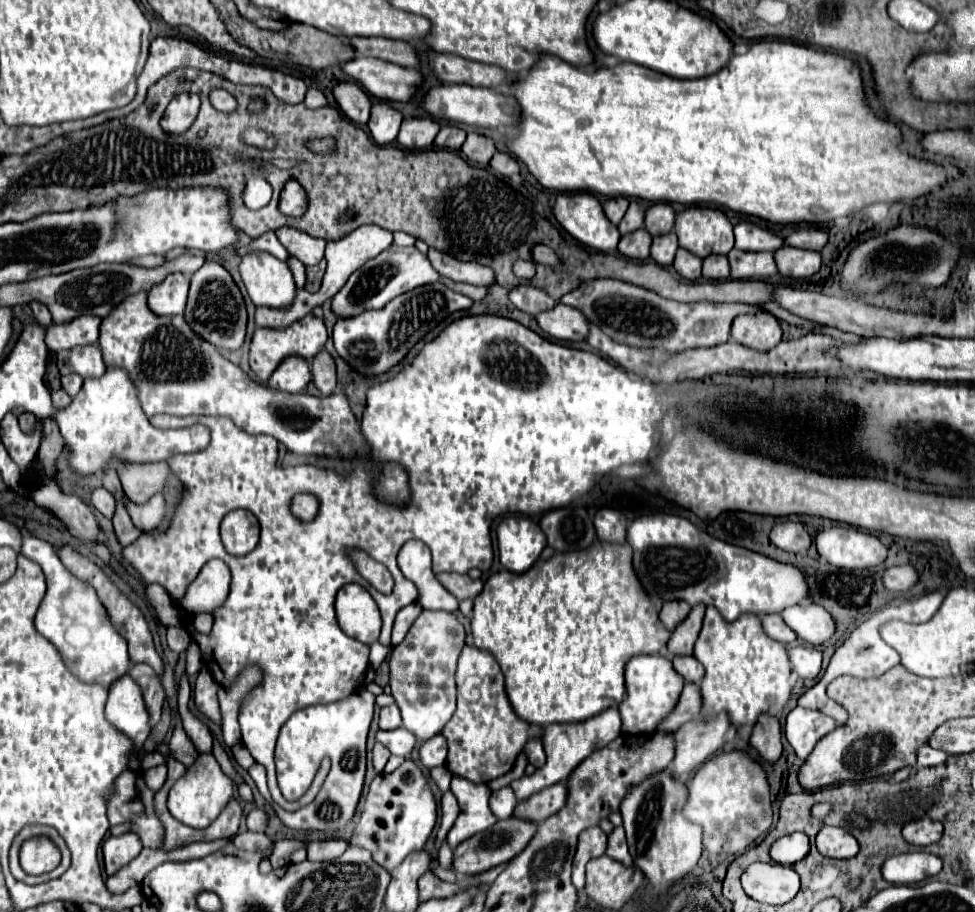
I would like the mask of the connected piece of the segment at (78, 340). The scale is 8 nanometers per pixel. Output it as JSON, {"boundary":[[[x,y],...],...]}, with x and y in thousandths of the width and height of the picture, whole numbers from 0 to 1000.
{"boundary":[[[86,346],[70,355],[62,357],[53,355],[47,362],[47,379],[51,386],[62,386],[62,384],[74,384],[78,379],[98,377],[103,366],[103,353],[105,351],[98,346]]]}

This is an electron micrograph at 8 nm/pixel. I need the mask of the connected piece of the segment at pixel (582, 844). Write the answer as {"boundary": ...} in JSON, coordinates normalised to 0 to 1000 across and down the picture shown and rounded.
{"boundary":[[[603,908],[599,914],[595,914],[593,921],[593,934],[589,939],[587,947],[587,969],[591,974],[599,974],[599,952],[607,941],[619,939],[624,928],[624,917],[615,908]]]}

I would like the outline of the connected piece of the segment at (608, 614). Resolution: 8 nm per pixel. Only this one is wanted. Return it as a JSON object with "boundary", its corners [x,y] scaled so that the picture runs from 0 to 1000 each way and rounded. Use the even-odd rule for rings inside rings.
{"boundary":[[[609,594],[603,603],[593,603],[587,607],[568,607],[564,614],[552,614],[542,627],[537,629],[525,629],[525,627],[511,627],[505,629],[498,640],[496,647],[488,654],[486,658],[486,669],[484,669],[484,700],[486,700],[486,708],[490,713],[498,713],[503,715],[509,726],[513,728],[513,735],[517,739],[519,746],[519,761],[521,768],[527,776],[527,781],[542,794],[548,796],[562,796],[562,794],[591,794],[591,792],[599,792],[628,774],[634,774],[640,765],[640,730],[648,719],[654,717],[673,717],[679,708],[683,708],[687,693],[681,686],[675,686],[675,671],[671,669],[671,664],[667,662],[665,651],[656,645],[656,638],[648,625],[648,601],[644,596],[624,596],[624,594]]]}

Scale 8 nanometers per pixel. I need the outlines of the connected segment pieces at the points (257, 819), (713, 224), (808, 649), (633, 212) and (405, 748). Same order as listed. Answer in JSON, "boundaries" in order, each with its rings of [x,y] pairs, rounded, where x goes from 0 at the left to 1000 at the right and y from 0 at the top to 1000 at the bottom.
{"boundaries":[[[[261,886],[261,888],[256,888],[252,904],[254,904],[254,910],[258,910],[258,912],[271,912],[273,904],[275,904],[275,895],[273,895],[271,888]]],[[[710,226],[702,230],[693,239],[691,254],[695,259],[695,268],[716,283],[724,283],[728,279],[747,279],[753,272],[751,246],[743,232],[734,228]]],[[[812,708],[808,713],[814,719],[814,735],[821,737],[821,743],[837,743],[843,730],[843,715],[835,708]]],[[[648,219],[646,221],[646,228],[644,228],[644,232],[642,232],[642,237],[638,239],[638,243],[634,246],[634,252],[636,252],[636,257],[640,259],[640,257],[644,257],[644,254],[650,254],[650,252],[656,252],[658,248],[661,248],[661,228],[652,221],[652,219]]],[[[406,798],[406,800],[398,800],[398,803],[388,803],[386,805],[386,814],[394,816],[402,827],[406,829],[418,829],[423,825],[423,820],[427,818],[427,809],[416,800],[416,798]]]]}

